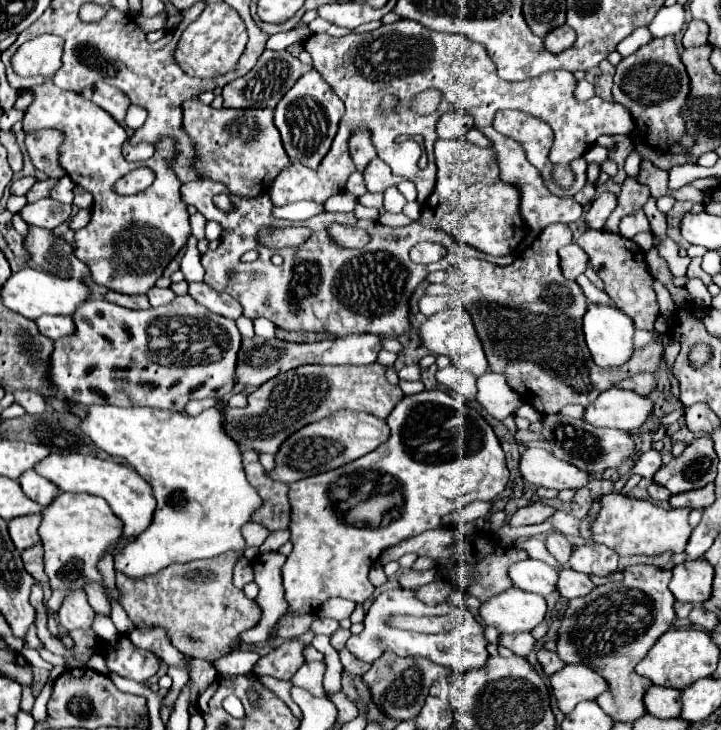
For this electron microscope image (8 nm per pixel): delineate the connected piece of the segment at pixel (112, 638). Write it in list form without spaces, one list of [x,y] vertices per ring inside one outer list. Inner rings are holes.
[[[96,615],[94,625],[92,625],[92,631],[94,631],[100,639],[104,639],[110,647],[114,647],[114,649],[118,647],[118,643],[120,643],[120,635],[118,635],[118,631],[116,631],[114,623],[112,623],[108,617]]]

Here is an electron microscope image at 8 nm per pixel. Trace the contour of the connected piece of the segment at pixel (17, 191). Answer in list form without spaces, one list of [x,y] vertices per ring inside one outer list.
[[[20,177],[10,185],[10,193],[12,195],[26,195],[34,183],[36,183],[36,177]]]

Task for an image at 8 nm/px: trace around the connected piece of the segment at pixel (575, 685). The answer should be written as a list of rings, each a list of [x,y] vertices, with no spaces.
[[[566,665],[550,677],[550,683],[562,713],[570,713],[580,701],[596,699],[608,689],[608,681],[586,665]]]

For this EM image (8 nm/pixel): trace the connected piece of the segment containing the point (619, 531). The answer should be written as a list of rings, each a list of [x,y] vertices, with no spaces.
[[[620,493],[602,495],[600,511],[596,513],[590,525],[590,541],[614,549],[620,557],[630,557],[630,555],[654,557],[666,551],[682,553],[692,533],[692,527],[688,525],[688,515],[690,509],[672,509],[672,507],[664,509],[652,501],[634,499]]]

